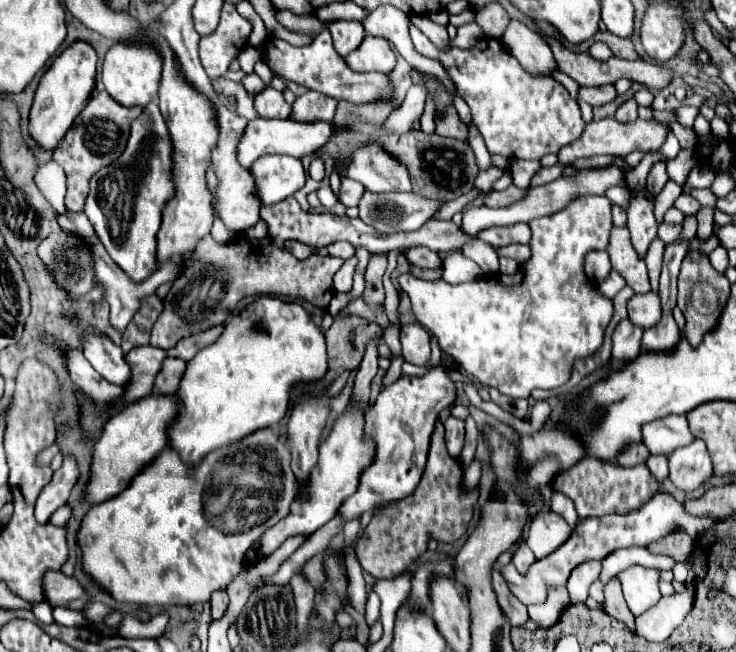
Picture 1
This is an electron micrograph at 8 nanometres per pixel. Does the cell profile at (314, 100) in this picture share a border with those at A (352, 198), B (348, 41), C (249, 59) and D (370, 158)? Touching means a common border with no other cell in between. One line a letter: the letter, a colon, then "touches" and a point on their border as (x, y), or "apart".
A: apart
B: apart
C: apart
D: apart

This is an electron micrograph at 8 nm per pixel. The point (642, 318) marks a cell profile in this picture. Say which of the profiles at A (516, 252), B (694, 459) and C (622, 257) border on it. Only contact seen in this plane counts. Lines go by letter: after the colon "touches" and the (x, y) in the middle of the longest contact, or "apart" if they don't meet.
A: apart
B: apart
C: touches (642, 293)

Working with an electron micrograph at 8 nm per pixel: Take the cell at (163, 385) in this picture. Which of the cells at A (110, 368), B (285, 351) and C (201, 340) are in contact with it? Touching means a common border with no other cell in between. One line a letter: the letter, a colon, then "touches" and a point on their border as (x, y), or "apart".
A: apart
B: touches (182, 377)
C: touches (178, 357)

